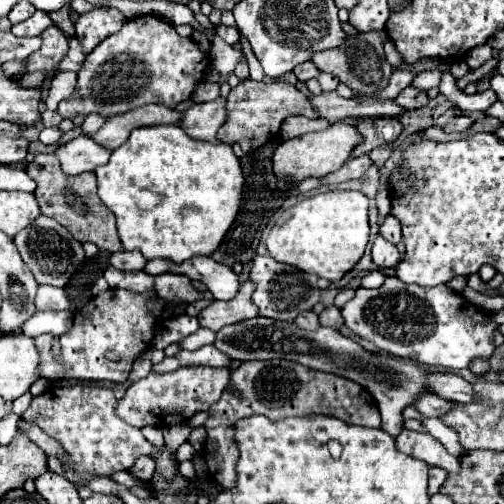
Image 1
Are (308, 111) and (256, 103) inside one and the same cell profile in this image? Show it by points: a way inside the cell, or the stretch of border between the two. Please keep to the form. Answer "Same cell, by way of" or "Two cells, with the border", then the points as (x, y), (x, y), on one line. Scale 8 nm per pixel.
Same cell, by way of (282, 106)

